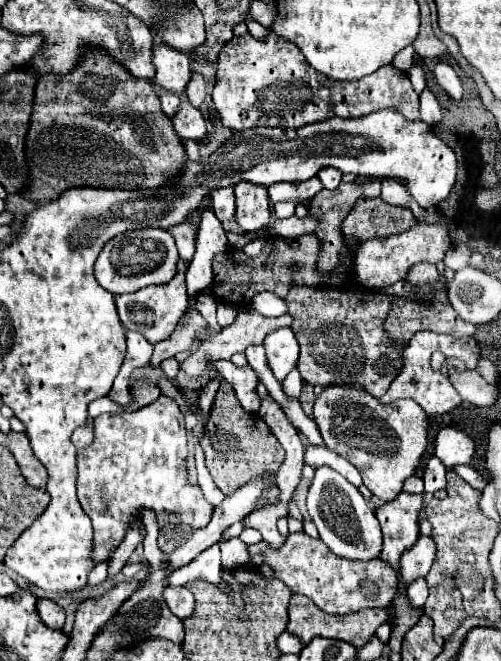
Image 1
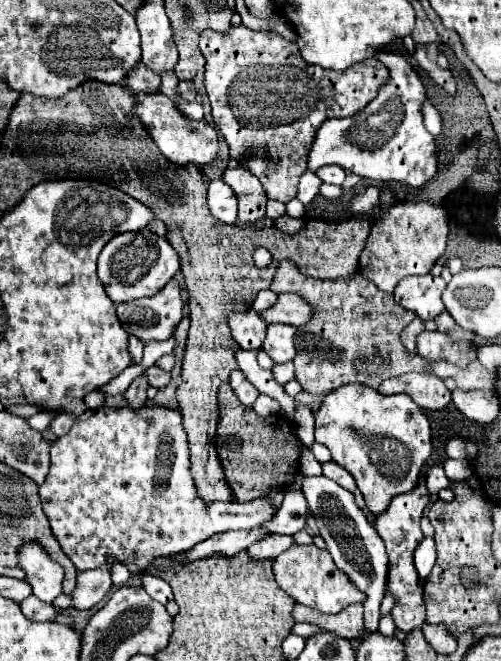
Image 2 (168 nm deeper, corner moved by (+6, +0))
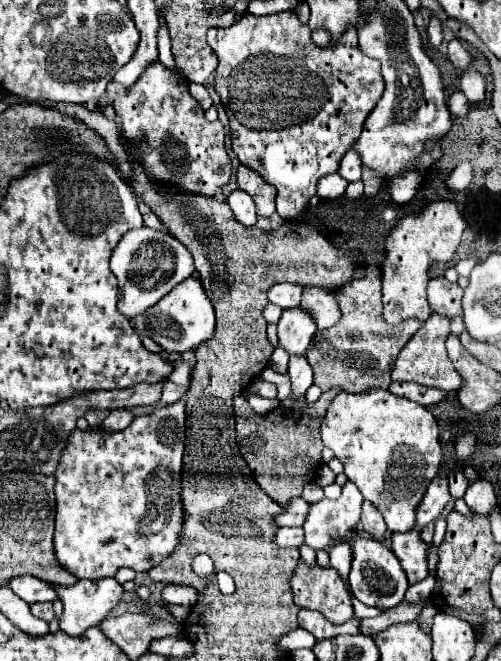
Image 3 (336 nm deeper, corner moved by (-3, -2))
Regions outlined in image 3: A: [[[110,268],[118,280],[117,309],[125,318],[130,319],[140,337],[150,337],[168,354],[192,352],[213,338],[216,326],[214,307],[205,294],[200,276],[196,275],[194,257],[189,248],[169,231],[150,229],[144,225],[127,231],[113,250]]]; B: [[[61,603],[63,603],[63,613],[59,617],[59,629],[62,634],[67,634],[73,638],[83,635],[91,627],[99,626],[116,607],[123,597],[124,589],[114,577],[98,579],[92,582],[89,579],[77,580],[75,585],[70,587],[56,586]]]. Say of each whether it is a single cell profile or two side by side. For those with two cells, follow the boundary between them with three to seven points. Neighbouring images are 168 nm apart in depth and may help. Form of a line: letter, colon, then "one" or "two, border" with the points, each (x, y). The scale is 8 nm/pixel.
A: two, border (195, 275), (188, 276), (178, 283), (153, 306), (131, 321)
B: one

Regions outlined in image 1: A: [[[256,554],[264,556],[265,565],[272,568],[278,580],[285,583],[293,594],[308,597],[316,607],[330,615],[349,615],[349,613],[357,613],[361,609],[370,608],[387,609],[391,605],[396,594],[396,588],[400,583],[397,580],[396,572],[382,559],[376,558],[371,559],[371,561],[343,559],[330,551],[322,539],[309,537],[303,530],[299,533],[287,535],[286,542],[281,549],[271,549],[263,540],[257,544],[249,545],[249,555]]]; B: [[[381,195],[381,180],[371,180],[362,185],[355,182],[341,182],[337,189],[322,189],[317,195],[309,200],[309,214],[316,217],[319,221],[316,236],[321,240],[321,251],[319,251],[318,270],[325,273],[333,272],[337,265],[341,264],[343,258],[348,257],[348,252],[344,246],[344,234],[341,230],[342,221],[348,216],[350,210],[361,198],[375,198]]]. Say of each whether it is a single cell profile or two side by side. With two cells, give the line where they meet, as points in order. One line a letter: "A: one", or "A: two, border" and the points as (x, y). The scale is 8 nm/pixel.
A: one
B: one

